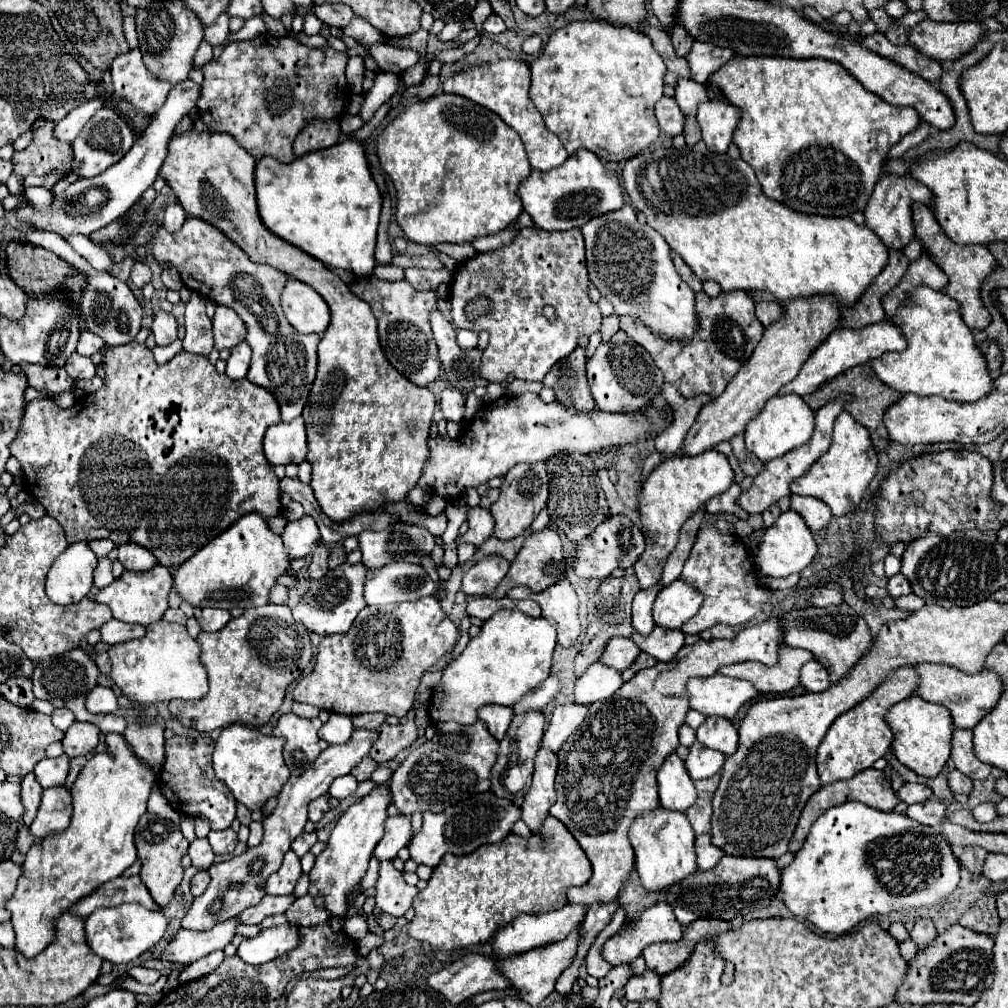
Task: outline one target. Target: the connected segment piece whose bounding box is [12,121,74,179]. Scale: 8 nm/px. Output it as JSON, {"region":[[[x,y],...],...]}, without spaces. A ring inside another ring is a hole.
{"region":[[[44,121],[42,127],[34,131],[32,143],[24,151],[16,151],[12,157],[14,173],[18,177],[28,177],[28,175],[48,175],[52,171],[68,173],[74,153],[72,145],[64,143],[54,137],[54,121]]]}

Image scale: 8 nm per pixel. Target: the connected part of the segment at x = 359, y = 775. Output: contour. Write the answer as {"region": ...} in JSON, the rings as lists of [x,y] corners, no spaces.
{"region":[[[368,755],[368,757],[364,757],[364,759],[360,761],[358,769],[354,769],[352,775],[354,775],[358,781],[366,781],[366,779],[376,771],[376,767],[378,767],[378,763]]]}

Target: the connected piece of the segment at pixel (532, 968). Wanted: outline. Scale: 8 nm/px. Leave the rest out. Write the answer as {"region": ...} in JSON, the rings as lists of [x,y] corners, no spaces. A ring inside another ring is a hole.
{"region":[[[578,925],[564,941],[556,941],[544,947],[538,947],[530,953],[522,953],[522,957],[510,957],[506,961],[498,961],[498,969],[504,973],[504,977],[510,977],[512,987],[520,993],[522,1001],[530,1003],[530,1005],[540,1005],[552,991],[554,991],[554,983],[560,977],[560,973],[564,973],[576,959],[578,953],[578,941],[582,939],[582,925]]]}

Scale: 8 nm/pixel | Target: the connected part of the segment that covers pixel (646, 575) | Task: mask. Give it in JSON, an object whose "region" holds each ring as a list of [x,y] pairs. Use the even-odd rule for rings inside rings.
{"region":[[[706,451],[698,457],[672,457],[660,463],[646,483],[638,491],[640,515],[642,515],[642,531],[646,537],[646,549],[634,565],[636,577],[640,581],[640,589],[652,589],[660,583],[664,565],[668,555],[674,551],[678,543],[678,531],[682,525],[698,513],[712,497],[724,493],[734,483],[734,469],[728,463],[728,457],[718,451]]]}

